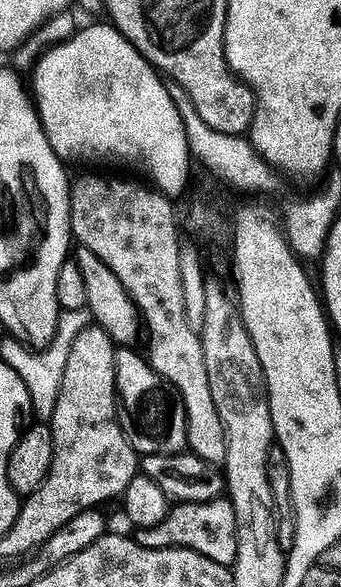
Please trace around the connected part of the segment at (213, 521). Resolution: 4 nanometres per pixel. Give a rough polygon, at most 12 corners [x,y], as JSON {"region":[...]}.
{"region":[[224,496],[181,502],[136,530],[142,548],[235,567],[238,516]]}

